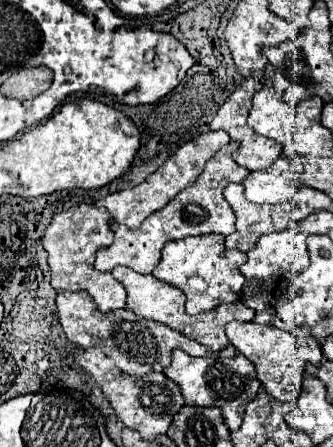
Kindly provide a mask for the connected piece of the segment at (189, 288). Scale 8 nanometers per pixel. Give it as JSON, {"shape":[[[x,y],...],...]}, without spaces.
{"shape":[[[204,234],[168,242],[152,276],[180,288],[186,294],[186,312],[198,314],[216,308],[222,302],[234,302],[240,298],[240,290],[246,282],[246,278],[240,272],[240,266],[244,262],[246,254],[240,250],[228,250],[224,246],[222,234]]]}

